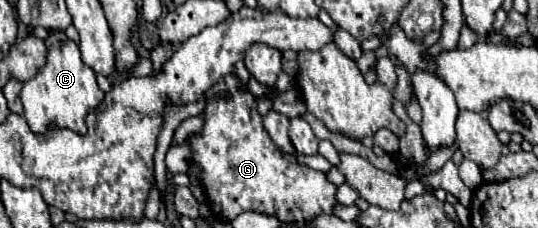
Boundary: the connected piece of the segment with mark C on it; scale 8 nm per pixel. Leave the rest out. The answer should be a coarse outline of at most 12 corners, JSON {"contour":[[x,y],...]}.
{"contour":[[61,30],[23,84],[25,120],[85,134],[103,102],[95,72]]}

